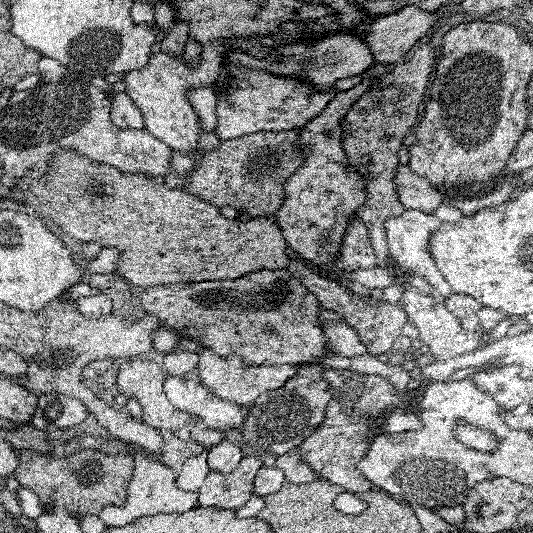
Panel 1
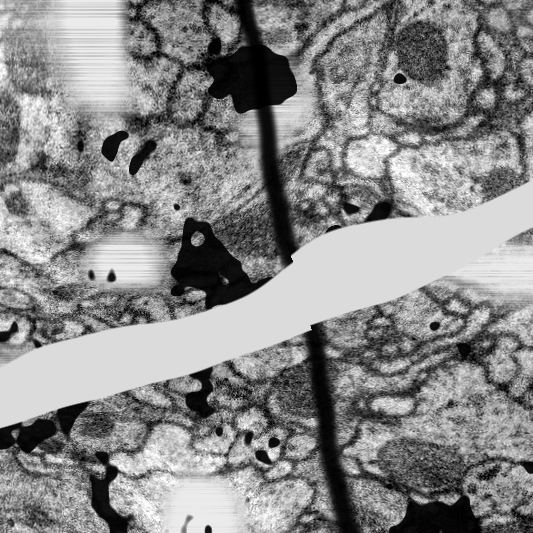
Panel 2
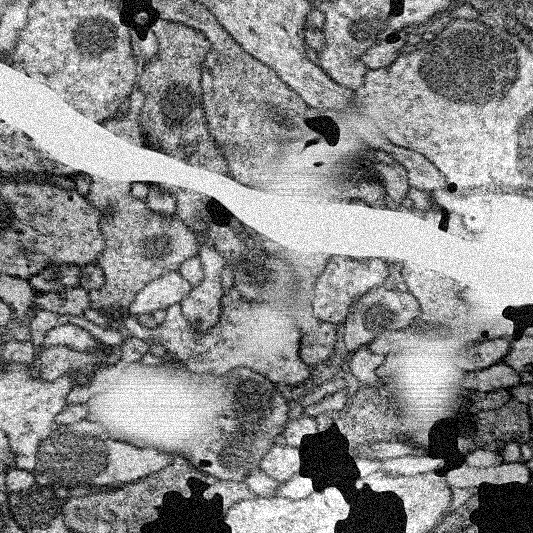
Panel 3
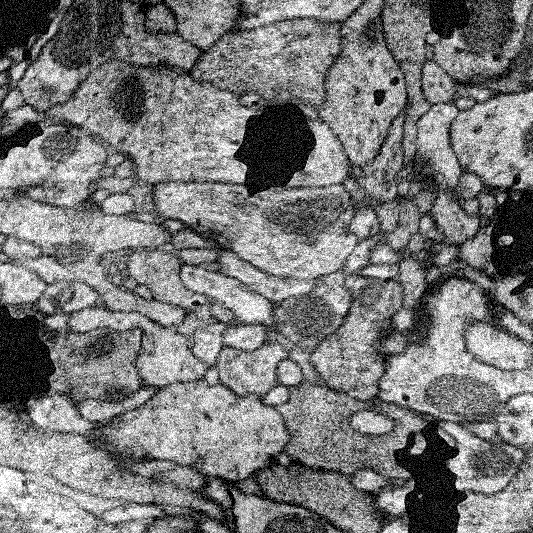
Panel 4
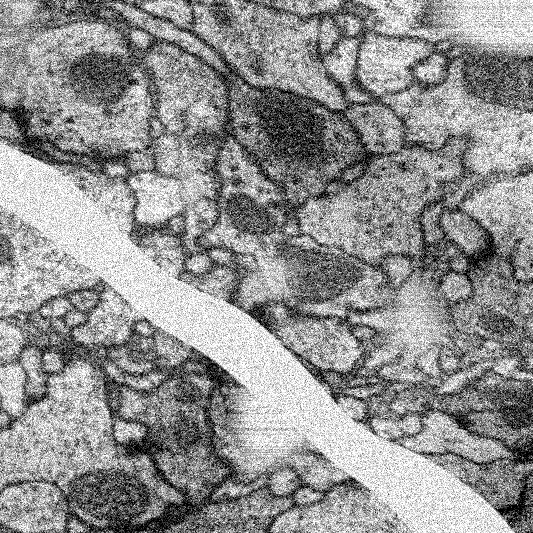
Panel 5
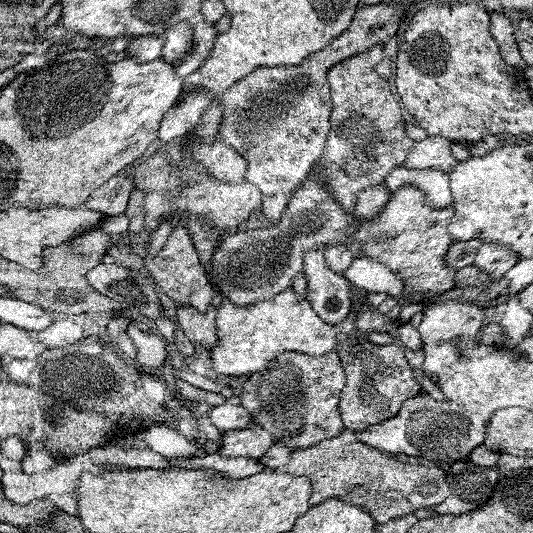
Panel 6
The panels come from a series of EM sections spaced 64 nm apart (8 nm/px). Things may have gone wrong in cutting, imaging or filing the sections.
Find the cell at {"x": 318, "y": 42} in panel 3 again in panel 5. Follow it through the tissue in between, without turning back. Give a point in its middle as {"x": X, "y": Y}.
{"x": 352, "y": 26}

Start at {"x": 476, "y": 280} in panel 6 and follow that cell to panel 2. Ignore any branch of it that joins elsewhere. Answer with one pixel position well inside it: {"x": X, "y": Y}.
{"x": 455, "y": 307}

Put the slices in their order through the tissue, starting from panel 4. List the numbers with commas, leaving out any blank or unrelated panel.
4, 1, 2, 5, 6, 3

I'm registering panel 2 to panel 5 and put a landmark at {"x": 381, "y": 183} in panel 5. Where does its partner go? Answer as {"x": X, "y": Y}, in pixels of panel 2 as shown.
{"x": 194, "y": 160}

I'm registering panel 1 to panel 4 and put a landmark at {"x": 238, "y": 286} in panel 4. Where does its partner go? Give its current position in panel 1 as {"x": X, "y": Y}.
{"x": 214, "y": 395}

